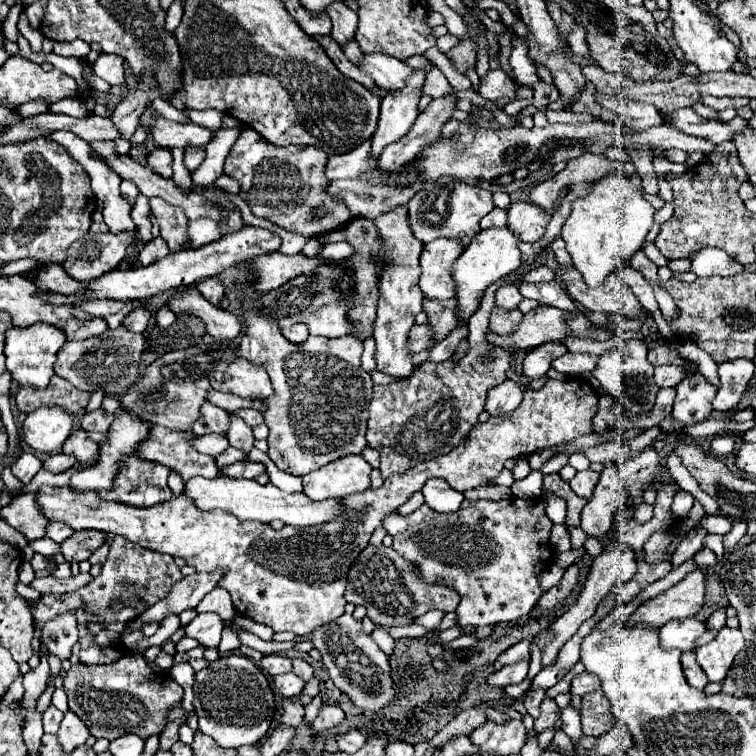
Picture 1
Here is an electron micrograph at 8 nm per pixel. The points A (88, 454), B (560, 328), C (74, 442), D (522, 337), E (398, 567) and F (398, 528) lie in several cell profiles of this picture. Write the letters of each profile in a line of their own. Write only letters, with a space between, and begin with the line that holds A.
A C
B D
E
F

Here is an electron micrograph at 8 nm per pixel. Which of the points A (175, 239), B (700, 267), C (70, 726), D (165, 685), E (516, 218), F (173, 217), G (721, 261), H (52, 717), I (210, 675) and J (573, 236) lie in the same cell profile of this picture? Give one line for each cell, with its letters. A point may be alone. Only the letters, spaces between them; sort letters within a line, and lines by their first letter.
A F
B G
C
D
E
H
I
J

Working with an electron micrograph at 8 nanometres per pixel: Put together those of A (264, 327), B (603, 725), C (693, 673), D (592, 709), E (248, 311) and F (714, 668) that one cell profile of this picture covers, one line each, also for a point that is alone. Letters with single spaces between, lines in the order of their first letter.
A E
B D
C
F

